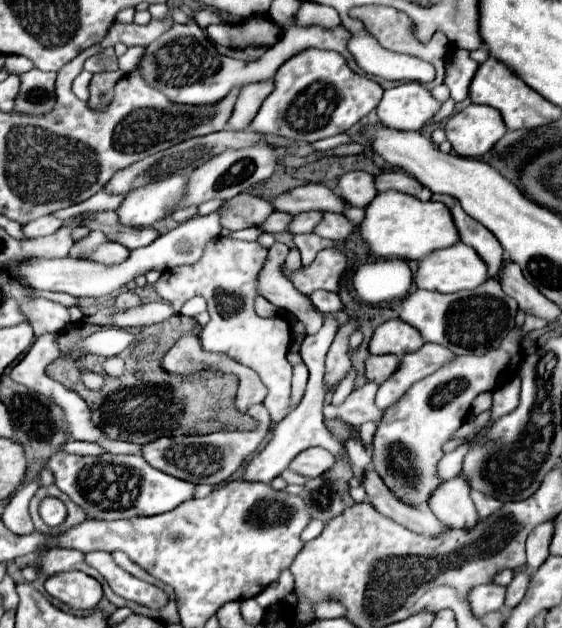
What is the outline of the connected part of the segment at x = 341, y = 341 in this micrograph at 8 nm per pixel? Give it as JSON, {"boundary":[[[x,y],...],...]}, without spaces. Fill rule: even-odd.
{"boundary":[[[356,322],[344,324],[344,326],[338,330],[338,334],[336,334],[336,338],[334,338],[334,342],[332,342],[330,350],[328,350],[328,356],[326,356],[326,378],[324,378],[328,392],[334,392],[336,386],[338,386],[338,384],[348,376],[348,372],[350,372],[348,336],[350,336],[354,330],[356,330]]]}

